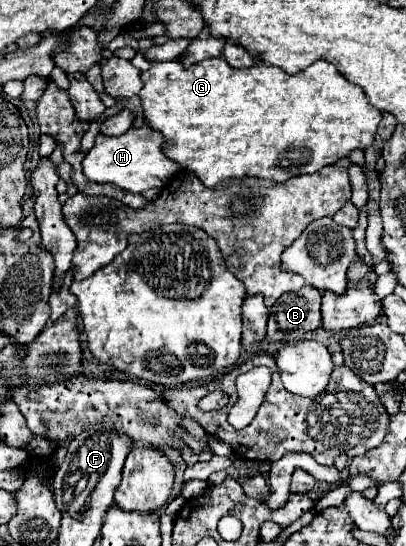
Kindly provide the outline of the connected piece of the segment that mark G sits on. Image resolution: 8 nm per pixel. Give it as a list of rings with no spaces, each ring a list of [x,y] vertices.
[[[223,57],[199,61],[189,69],[179,61],[161,61],[143,71],[141,81],[143,89],[139,91],[139,99],[145,121],[165,137],[163,153],[193,171],[205,187],[215,187],[235,177],[261,177],[283,183],[289,177],[319,171],[347,157],[353,149],[367,149],[381,121],[381,111],[369,103],[365,93],[327,61],[315,61],[295,75],[273,65],[235,69]]]

